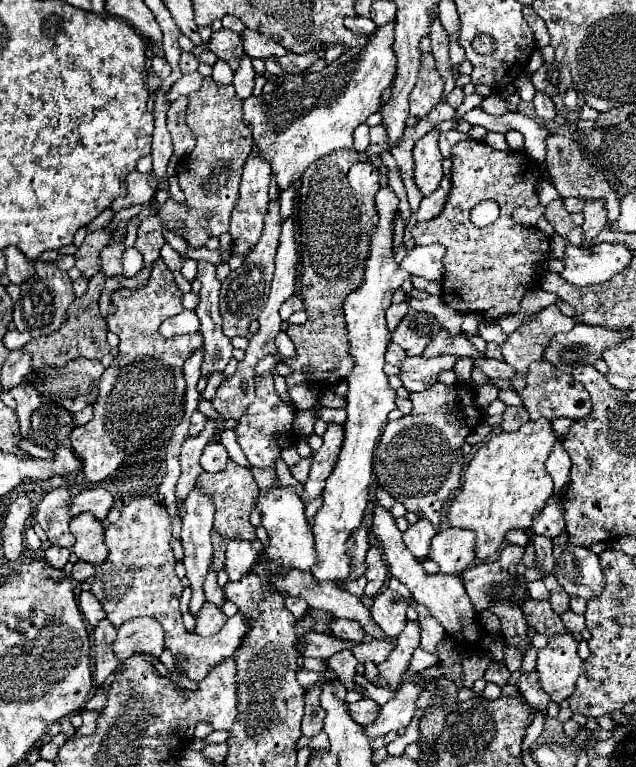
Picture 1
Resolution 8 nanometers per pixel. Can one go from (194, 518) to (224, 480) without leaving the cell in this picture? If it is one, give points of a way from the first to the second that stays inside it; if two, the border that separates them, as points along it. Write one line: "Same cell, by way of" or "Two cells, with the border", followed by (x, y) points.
Two cells, with the border (194, 490), (204, 492), (205, 495), (208, 495), (212, 499), (213, 505), (215, 506), (215, 514), (212, 529)

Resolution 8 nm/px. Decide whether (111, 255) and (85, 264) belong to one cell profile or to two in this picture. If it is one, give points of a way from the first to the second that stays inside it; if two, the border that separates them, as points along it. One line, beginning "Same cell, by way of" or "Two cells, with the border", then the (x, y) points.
Two cells, with the border (100, 270), (101, 251), (110, 242), (112, 242), (112, 240), (119, 238)

